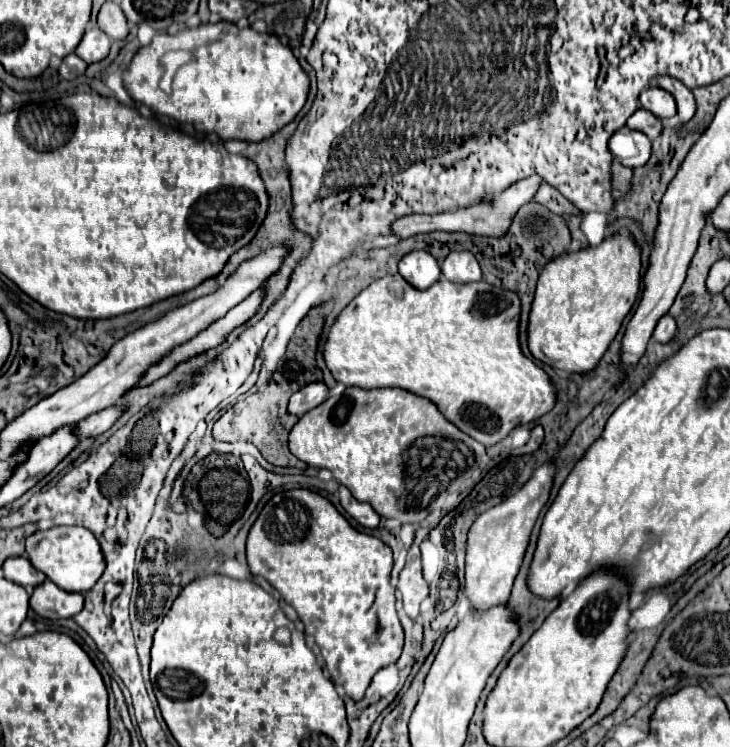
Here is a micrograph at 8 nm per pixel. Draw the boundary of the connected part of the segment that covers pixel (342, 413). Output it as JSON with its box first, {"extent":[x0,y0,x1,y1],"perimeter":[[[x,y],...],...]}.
{"extent":[289,388,485,524],"perimeter":[[[345,388],[341,396],[329,396],[323,404],[301,416],[293,426],[289,434],[289,450],[311,466],[329,468],[339,484],[345,484],[357,500],[369,502],[379,516],[411,524],[421,524],[435,498],[445,492],[457,476],[465,474],[467,484],[459,494],[461,502],[479,482],[479,462],[485,454],[485,446],[451,424],[431,400],[403,388]]]}

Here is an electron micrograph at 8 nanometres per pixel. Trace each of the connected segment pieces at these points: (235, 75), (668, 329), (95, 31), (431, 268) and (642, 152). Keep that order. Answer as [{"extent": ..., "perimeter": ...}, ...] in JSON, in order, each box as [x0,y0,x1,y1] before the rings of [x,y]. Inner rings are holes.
[{"extent":[123,20,309,142],"perimeter":[[[219,20],[217,24],[205,22],[197,28],[187,28],[177,34],[157,34],[153,42],[145,48],[139,48],[129,66],[123,72],[123,86],[135,102],[145,104],[155,110],[155,114],[169,116],[179,124],[191,124],[197,132],[215,132],[223,142],[225,140],[245,140],[257,142],[273,136],[273,132],[281,130],[287,122],[291,122],[297,112],[303,108],[309,92],[309,78],[299,66],[287,44],[281,44],[273,34],[261,34],[253,28],[237,28],[233,22]],[[169,50],[189,50],[193,54],[190,62],[176,72],[173,80],[173,94],[165,94],[159,88],[161,68],[159,60]]]},{"extent":[653,314,677,344],"perimeter":[[[667,314],[667,316],[663,316],[663,318],[659,320],[659,324],[657,324],[655,332],[653,332],[653,338],[657,338],[657,340],[663,342],[663,344],[667,344],[667,342],[671,342],[671,340],[675,338],[675,332],[677,332],[677,324],[675,324],[675,320]]]},{"extent":[75,22,111,64],"perimeter":[[[89,22],[83,40],[75,48],[75,54],[83,58],[87,64],[91,64],[103,60],[109,54],[109,46],[111,40],[105,36],[105,32],[102,32],[97,24],[93,26]]]},{"extent":[399,250,441,290],"perimeter":[[[415,250],[401,258],[399,262],[399,274],[415,288],[427,290],[431,284],[435,284],[441,276],[441,268],[437,258],[433,258],[427,250]]]},{"extent":[609,126,651,168],"perimeter":[[[627,126],[615,132],[609,146],[615,150],[615,160],[629,168],[645,166],[651,156],[651,140],[643,132],[629,130]]]}]

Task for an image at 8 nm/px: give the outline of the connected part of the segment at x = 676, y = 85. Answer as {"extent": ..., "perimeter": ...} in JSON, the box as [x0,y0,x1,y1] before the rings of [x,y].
{"extent":[657,76,695,124],"perimeter":[[[669,76],[657,78],[657,86],[667,88],[667,92],[671,92],[675,96],[675,102],[679,108],[679,120],[683,124],[689,122],[691,116],[695,114],[695,98],[693,98],[691,90],[687,86],[683,86],[677,78],[669,78]]]}

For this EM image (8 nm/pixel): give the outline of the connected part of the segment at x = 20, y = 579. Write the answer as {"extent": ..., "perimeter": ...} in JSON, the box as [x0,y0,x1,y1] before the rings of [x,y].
{"extent":[1,556,45,590],"perimeter":[[[17,556],[13,560],[5,560],[5,566],[1,566],[1,568],[3,568],[3,574],[7,580],[13,580],[15,584],[21,584],[27,590],[35,588],[37,584],[41,584],[45,580],[45,574],[39,572],[37,568],[33,568],[27,556]]]}

